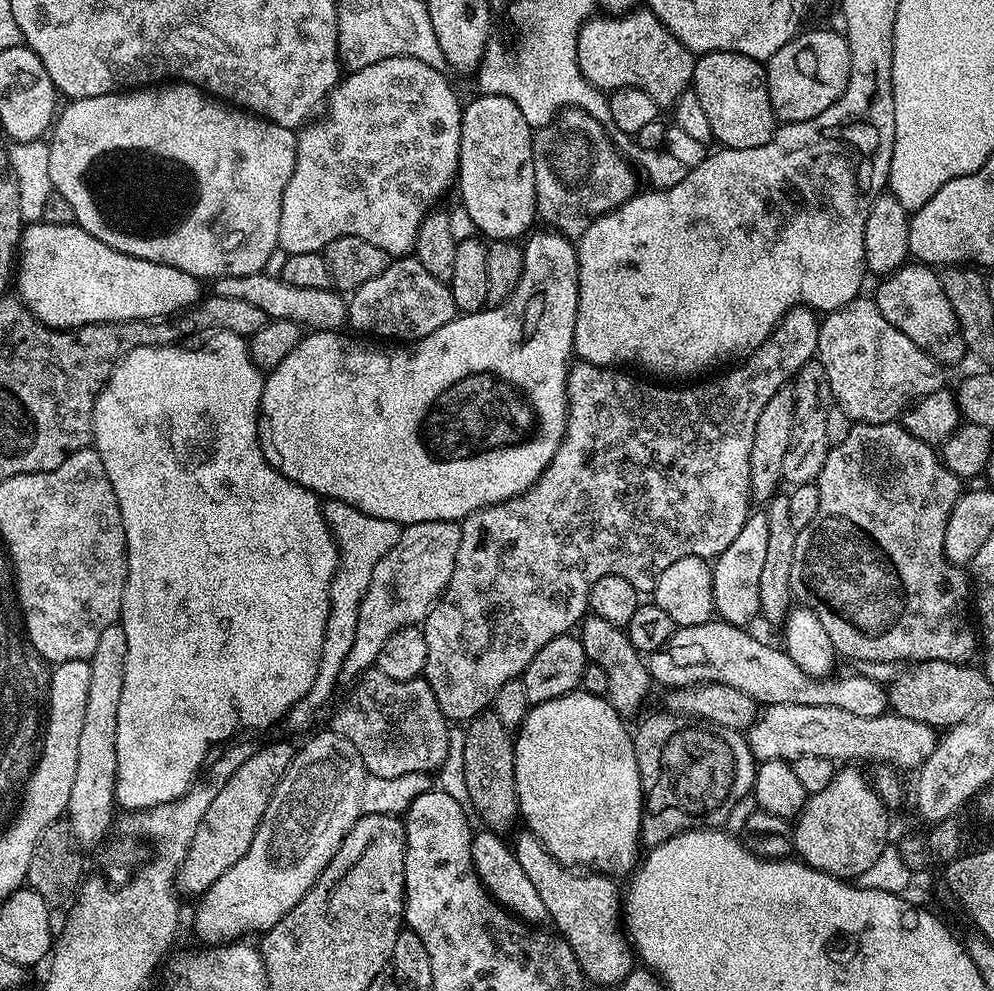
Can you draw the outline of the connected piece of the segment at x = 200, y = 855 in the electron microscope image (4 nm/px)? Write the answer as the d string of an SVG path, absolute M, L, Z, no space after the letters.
M280 740L265 748L257 747L252 756L246 758L238 770L234 770L230 782L222 786L210 810L206 810L206 818L202 818L180 867L176 869L176 891L181 897L203 896L211 884L218 882L218 878L222 878L222 874L226 874L226 870L230 870L230 866L234 866L234 862L238 862L246 850L250 850L250 842L254 842L262 814L266 814L266 806L270 806L270 798L286 774L293 755L294 748Z

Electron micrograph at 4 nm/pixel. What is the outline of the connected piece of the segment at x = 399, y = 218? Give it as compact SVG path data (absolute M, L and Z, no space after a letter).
M395 56L386 58L382 62L374 62L365 68L349 71L340 83L332 89L326 101L324 120L317 119L299 129L296 138L296 165L294 174L290 174L290 182L286 182L286 190L282 194L282 218L278 222L279 247L285 248L288 255L310 254L323 252L330 242L343 236L366 238L366 242L374 242L374 246L382 246L389 257L403 258L416 247L416 235L422 226L424 217L433 211L436 199L448 188L448 183L457 179L460 170L460 114L462 100L456 97L450 81L444 77L445 73L434 66L426 66L418 58Z

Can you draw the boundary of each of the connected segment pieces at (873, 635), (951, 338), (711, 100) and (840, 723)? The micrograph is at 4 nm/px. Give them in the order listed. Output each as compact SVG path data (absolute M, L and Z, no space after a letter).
M859 422L853 423L849 436L842 442L831 445L826 454L826 462L822 466L822 474L814 481L818 490L818 510L815 511L814 518L811 519L810 524L805 529L797 531L796 541L794 542L794 562L790 565L790 586L792 587L792 595L795 603L802 608L809 608L818 616L818 621L822 622L823 629L826 634L830 634L830 642L835 646L837 653L841 657L849 656L852 660L873 660L876 664L892 664L895 660L912 660L908 662L923 662L926 660L937 660L938 662L954 662L955 664L969 663L973 658L972 655L977 655L978 652L978 632L972 624L967 620L970 608L970 576L963 567L951 564L944 553L944 539L946 538L946 522L950 518L950 514L954 510L954 506L958 502L958 498L962 495L962 481L960 477L955 476L951 470L944 465L941 460L939 451L933 445L922 442L918 438L914 438L914 434L907 432L900 422L889 422L886 424L862 424Z
M907 262L895 272L885 275L879 282L881 284L876 288L874 299L886 322L902 330L902 334L906 334L910 342L926 350L926 354L939 360L941 365L956 364L966 356L954 306L950 306L950 298L946 298L946 290L942 290L942 282L935 267Z
M705 52L696 60L690 85L710 122L712 140L725 148L753 148L770 142L778 121L770 106L765 65L737 52Z
M789 704L767 705L757 715L756 721L746 730L746 739L757 762L766 760L794 761L798 757L817 755L830 758L833 762L856 762L856 759L878 760L877 763L889 764L899 769L919 769L936 749L937 731L928 724L915 722L893 712L887 712L874 718L858 718L848 710L834 706L790 706Z

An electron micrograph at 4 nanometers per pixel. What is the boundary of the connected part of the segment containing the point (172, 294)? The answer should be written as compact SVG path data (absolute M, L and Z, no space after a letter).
M32 222L25 227L20 233L14 288L40 323L61 330L119 320L168 318L164 316L171 312L191 309L202 296L201 281L186 270L122 254L77 223L54 226Z

